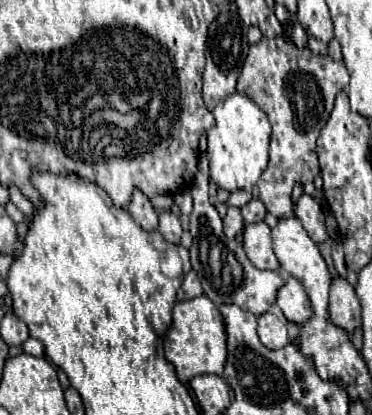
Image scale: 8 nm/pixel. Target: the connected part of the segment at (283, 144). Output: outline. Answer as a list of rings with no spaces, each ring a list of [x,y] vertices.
[[[262,37],[260,43],[250,47],[238,77],[238,93],[252,99],[266,113],[272,125],[270,163],[254,185],[254,197],[260,199],[268,213],[278,219],[294,215],[294,183],[312,181],[320,173],[316,139],[334,109],[336,95],[346,87],[348,69],[342,61],[334,61],[330,55],[316,55],[308,47],[296,47],[286,37]]]

